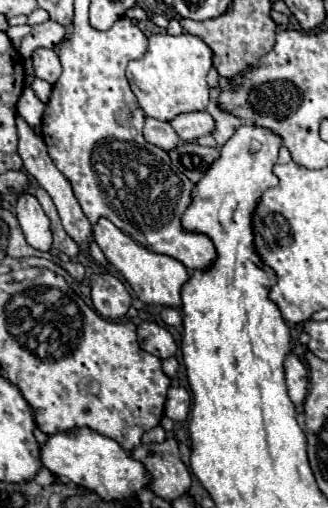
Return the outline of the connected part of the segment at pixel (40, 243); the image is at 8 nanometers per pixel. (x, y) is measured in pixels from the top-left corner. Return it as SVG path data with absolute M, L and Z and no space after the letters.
M21 195L17 203L17 219L23 229L23 235L31 247L37 251L49 251L53 235L49 229L49 219L43 213L39 201L33 195Z

